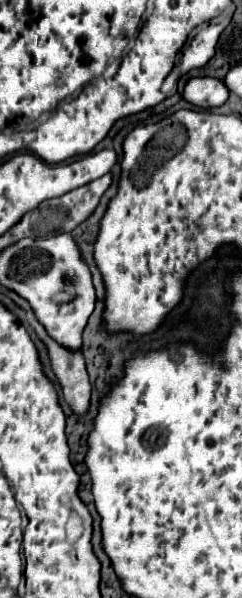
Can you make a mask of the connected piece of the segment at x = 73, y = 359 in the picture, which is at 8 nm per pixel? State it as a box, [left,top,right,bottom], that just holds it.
[28,314,90,414]

